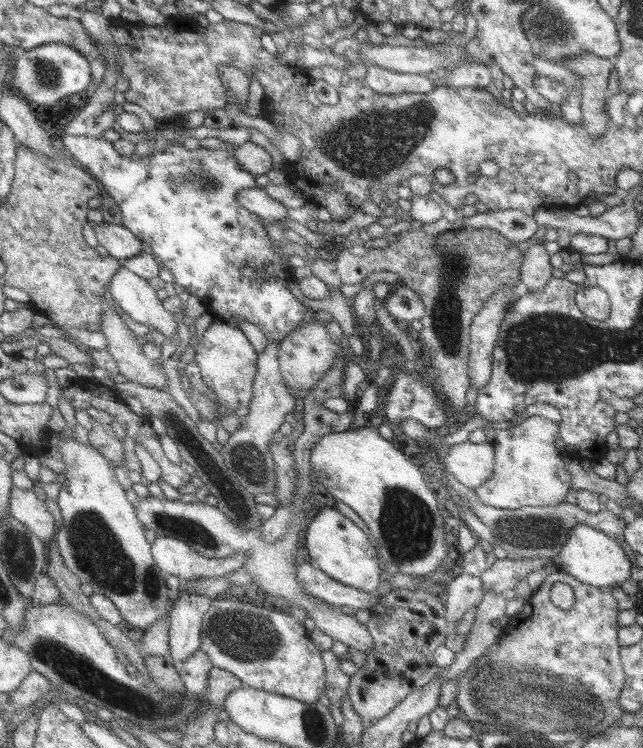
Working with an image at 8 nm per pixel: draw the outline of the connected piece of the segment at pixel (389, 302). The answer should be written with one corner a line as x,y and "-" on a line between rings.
404,284
396,288
384,300
384,310
396,320
396,322
411,323
413,320
421,320
426,312
422,299

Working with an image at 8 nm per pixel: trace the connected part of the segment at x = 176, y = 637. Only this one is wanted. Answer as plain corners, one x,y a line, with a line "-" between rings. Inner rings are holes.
192,591
178,596
169,619
171,660
184,662
203,645
205,616
213,608
213,598

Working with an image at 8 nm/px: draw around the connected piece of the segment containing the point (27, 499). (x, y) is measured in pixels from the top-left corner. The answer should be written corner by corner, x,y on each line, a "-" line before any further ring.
14,487
11,516
24,523
48,544
61,532
60,524
50,512
50,506
46,501
40,500
33,489
26,491

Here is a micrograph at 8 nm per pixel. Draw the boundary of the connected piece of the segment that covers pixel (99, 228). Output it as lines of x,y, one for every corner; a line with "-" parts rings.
108,222
93,223
99,242
108,252
121,261
137,257
144,252
144,242
126,225

